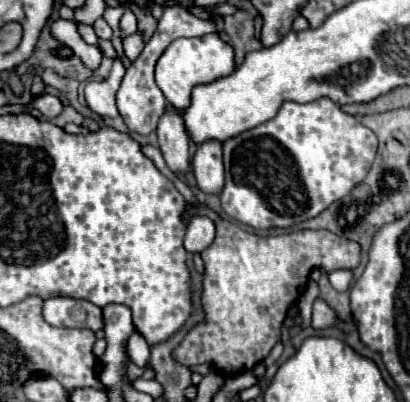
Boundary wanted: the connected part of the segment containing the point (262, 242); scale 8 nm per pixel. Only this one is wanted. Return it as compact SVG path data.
M187 202L185 220L193 216L209 216L217 226L217 236L213 244L201 252L205 262L203 308L207 322L193 328L173 352L175 360L185 366L213 362L215 368L225 374L251 370L281 338L283 318L287 316L289 306L301 298L313 268L325 268L327 272L337 268L353 270L361 262L359 242L341 238L329 230L257 236L223 220L205 204L193 206Z

